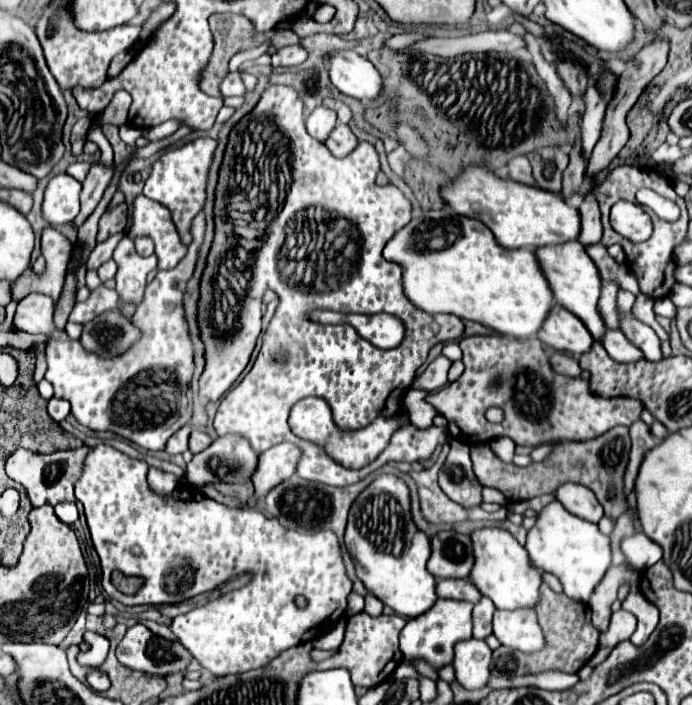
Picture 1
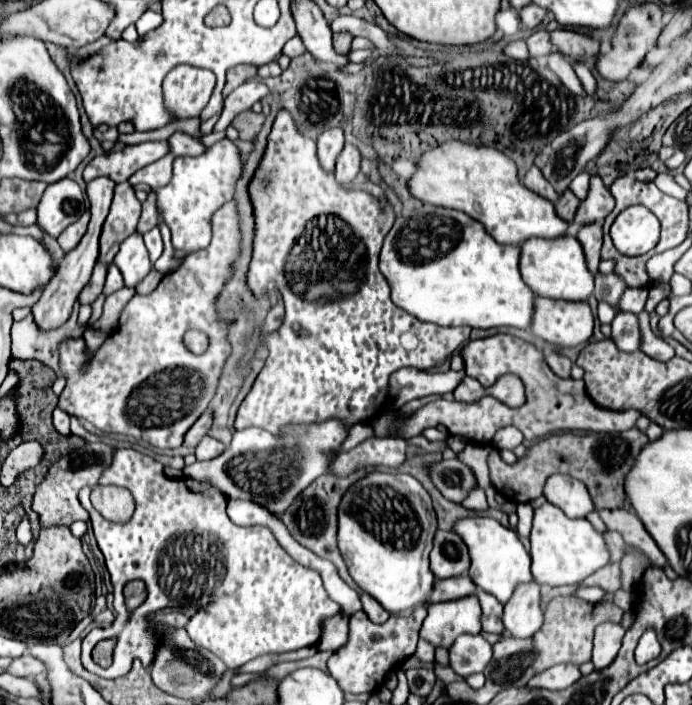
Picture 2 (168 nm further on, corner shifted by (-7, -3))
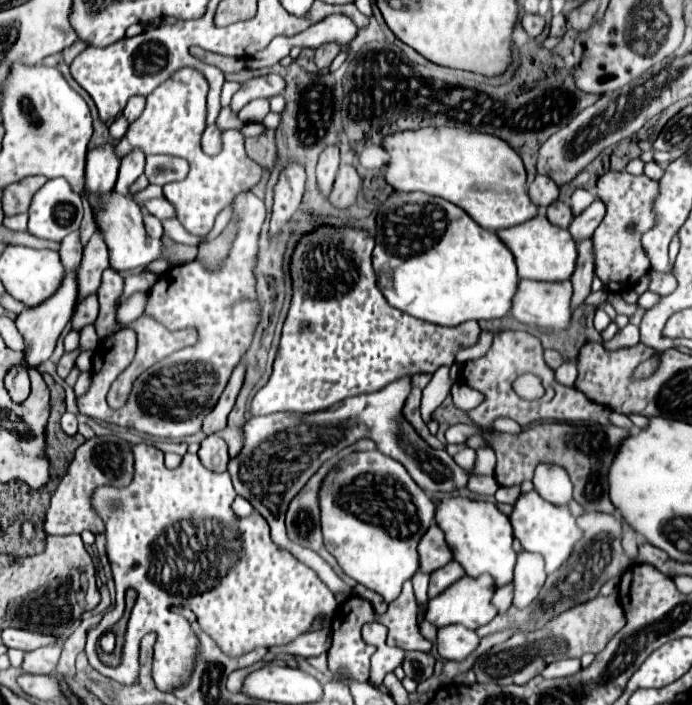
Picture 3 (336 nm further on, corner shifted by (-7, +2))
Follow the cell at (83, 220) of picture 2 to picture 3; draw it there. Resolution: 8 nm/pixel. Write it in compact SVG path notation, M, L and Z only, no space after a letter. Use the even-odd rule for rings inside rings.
M73 232L69 236L65 236L65 240L61 242L61 262L65 266L65 272L75 272L81 264L81 254L83 254L83 246L79 242L79 232Z

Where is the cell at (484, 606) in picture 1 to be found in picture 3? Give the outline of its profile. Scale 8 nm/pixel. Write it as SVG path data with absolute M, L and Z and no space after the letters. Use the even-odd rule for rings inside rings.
M509 582L501 588L497 588L497 592L493 596L493 604L499 608L499 614L503 614L505 610L509 610L511 602L513 602L513 584Z

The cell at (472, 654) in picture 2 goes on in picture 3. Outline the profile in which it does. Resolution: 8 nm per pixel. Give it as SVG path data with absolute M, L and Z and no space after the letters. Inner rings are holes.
M465 626L437 628L437 652L445 660L463 660L479 646L479 636Z

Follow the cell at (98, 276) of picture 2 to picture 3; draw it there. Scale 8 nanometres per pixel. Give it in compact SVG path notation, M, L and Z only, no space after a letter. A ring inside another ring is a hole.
M89 296L87 300L79 302L77 308L75 308L75 314L71 318L71 324L75 330L81 330L89 324L95 322L97 318L97 312L99 312L99 304L97 304L97 296Z

